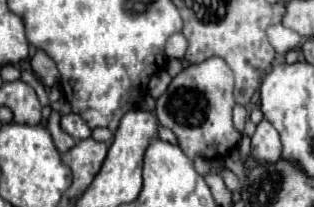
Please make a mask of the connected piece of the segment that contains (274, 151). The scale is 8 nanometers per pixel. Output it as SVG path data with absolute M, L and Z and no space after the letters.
M267 120L257 126L257 132L251 138L251 154L255 160L265 162L277 162L281 158L279 134Z

